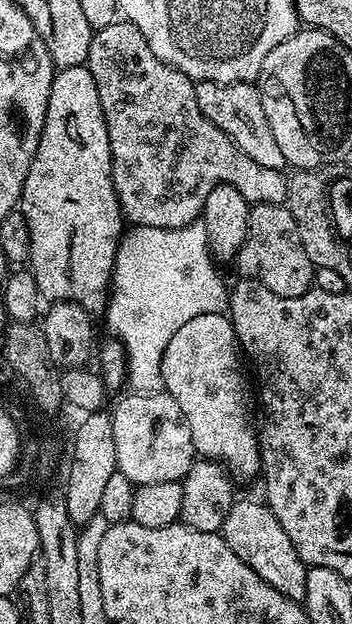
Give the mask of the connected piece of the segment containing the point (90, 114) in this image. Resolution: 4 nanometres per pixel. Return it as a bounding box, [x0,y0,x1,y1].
[21,65,125,315]

